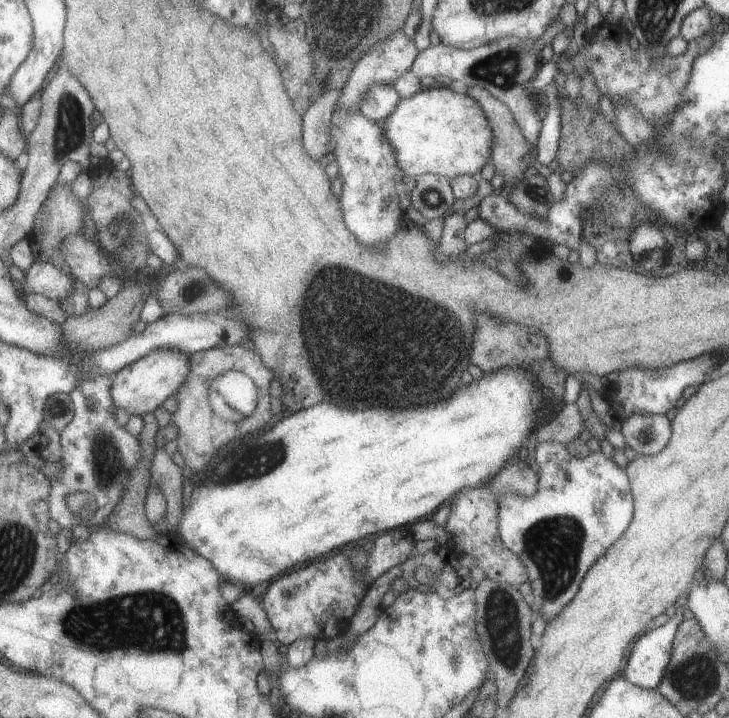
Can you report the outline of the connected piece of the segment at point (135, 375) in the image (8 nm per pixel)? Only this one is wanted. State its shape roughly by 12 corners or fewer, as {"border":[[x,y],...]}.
{"border":[[155,350],[113,374],[117,408],[155,412],[191,376],[181,350]]}

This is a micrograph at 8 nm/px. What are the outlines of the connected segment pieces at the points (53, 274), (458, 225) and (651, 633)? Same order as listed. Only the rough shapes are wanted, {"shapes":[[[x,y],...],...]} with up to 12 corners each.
{"shapes":[[[51,262],[25,270],[23,294],[69,298],[73,278]],[[463,212],[448,213],[436,239],[435,260],[466,250]],[[683,615],[635,640],[620,674],[656,689],[669,664]]]}

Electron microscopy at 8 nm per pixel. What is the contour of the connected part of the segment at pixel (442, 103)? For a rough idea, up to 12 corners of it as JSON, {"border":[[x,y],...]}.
{"border":[[447,86],[402,98],[381,125],[415,178],[476,176],[493,134]]}

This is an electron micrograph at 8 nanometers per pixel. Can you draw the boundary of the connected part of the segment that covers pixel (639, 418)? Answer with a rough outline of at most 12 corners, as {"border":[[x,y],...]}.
{"border":[[633,414],[621,422],[626,446],[653,456],[671,437],[665,415]]}

